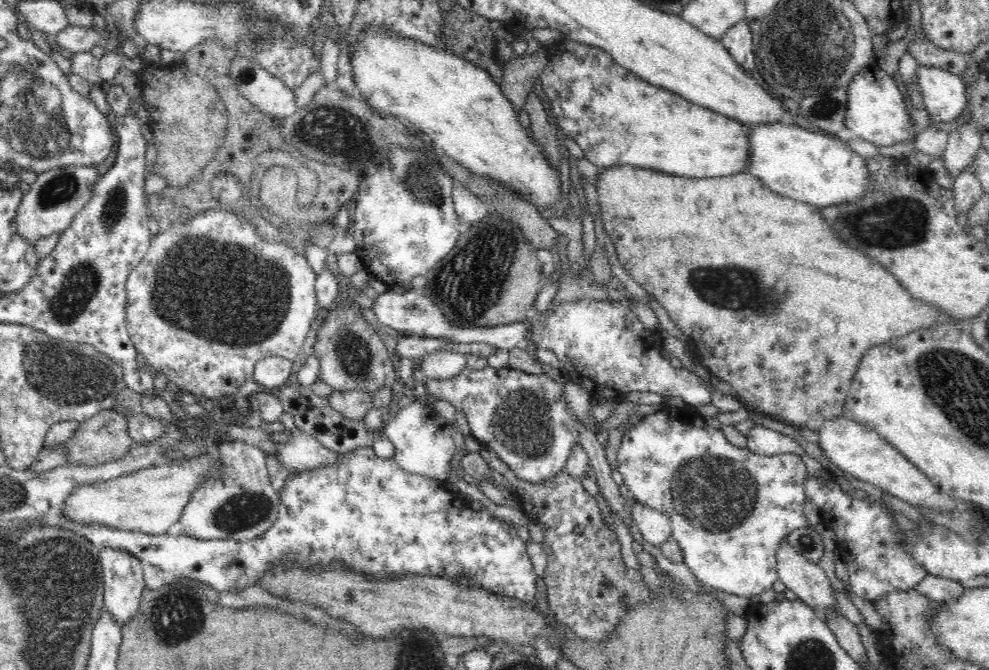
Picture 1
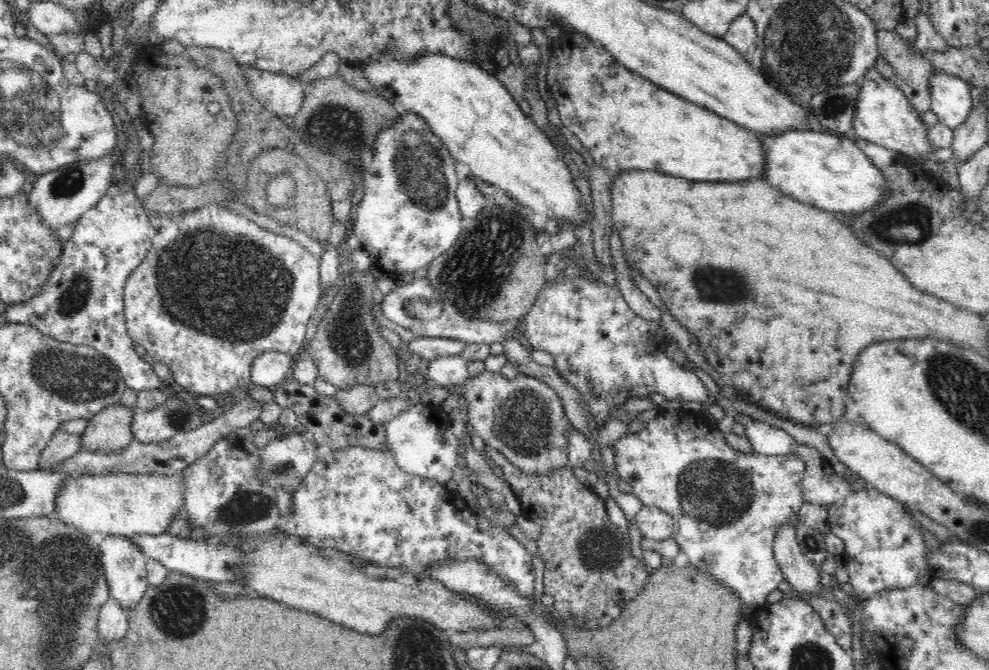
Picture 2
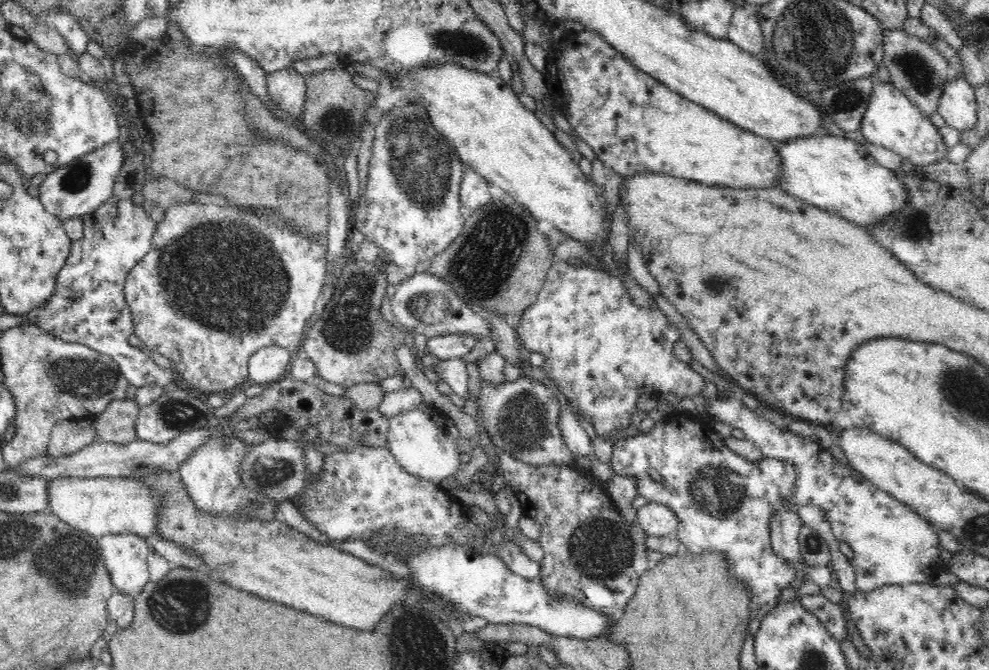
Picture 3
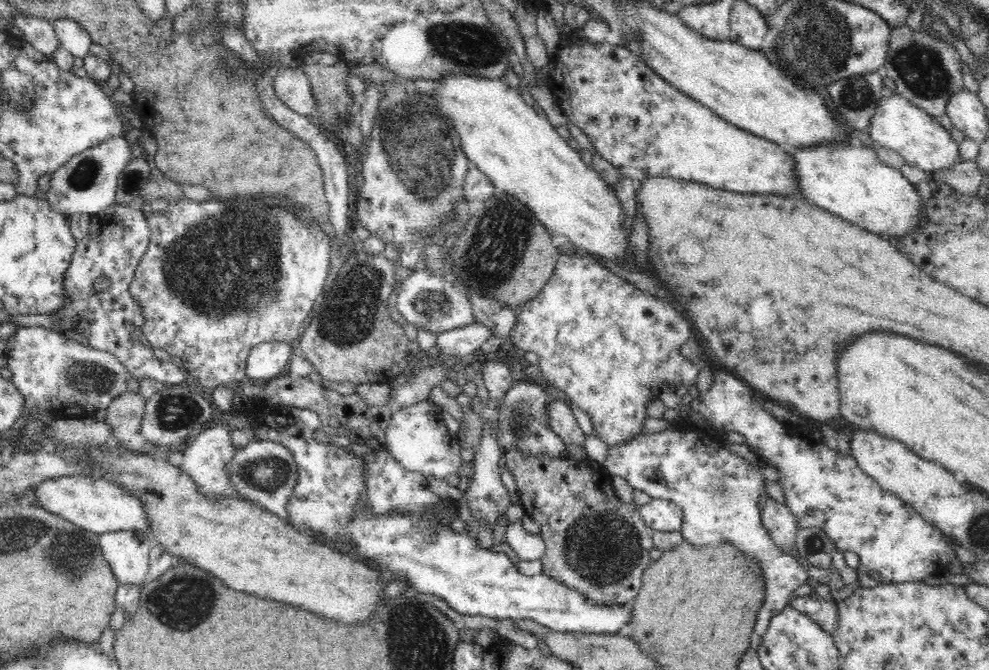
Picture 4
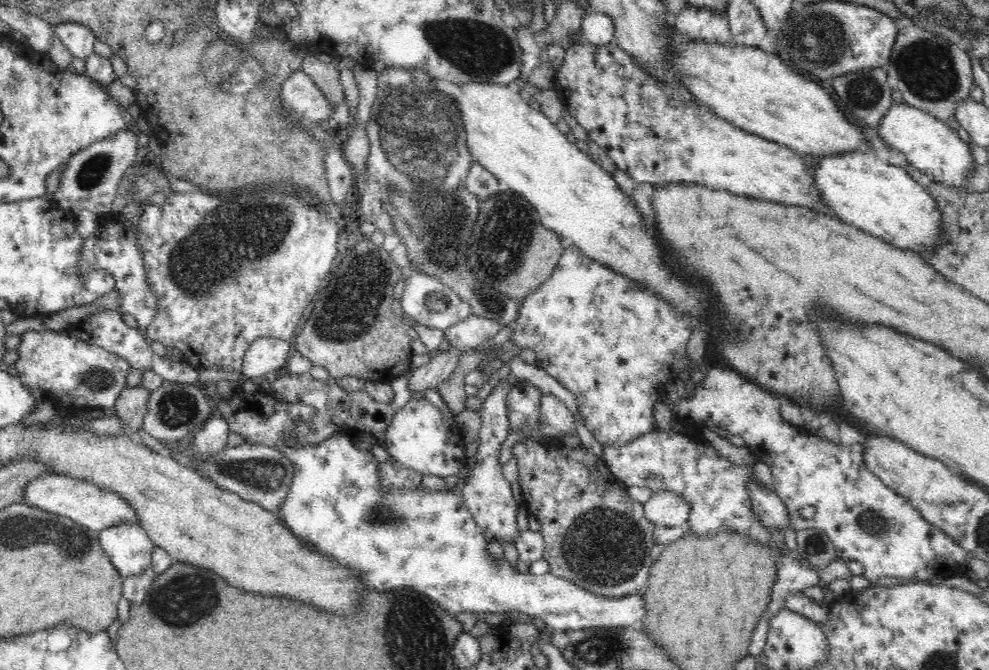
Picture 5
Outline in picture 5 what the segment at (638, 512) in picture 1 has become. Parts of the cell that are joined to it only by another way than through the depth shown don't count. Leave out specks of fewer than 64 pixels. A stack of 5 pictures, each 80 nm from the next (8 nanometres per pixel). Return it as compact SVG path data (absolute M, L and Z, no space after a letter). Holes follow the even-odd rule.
M654 492L643 504L645 517L656 526L682 527L689 522L690 505L675 492Z

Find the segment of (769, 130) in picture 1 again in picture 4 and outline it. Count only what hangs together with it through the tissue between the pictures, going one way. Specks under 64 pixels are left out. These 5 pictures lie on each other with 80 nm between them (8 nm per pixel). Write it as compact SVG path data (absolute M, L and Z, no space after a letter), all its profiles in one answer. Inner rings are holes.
M826 143L797 148L791 153L799 194L814 206L823 208L849 223L855 224L882 238L899 239L919 225L925 204L914 184L910 183L899 169L884 164L869 147L853 146L852 143Z

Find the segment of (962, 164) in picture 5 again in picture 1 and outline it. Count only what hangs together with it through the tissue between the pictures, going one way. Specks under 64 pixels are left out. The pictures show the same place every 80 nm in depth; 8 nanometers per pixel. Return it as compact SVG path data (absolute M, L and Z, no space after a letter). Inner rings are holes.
M873 60L862 67L847 86L847 106L844 124L856 137L878 146L892 146L897 142L915 143L919 130L911 127L906 110L906 94L900 92L892 76Z

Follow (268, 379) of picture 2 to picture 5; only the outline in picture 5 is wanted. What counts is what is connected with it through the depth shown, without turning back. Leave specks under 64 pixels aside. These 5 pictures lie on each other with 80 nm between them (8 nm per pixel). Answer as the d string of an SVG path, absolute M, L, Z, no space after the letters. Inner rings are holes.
M258 338L246 352L242 376L260 382L264 375L286 364L290 357L290 342L278 338Z

